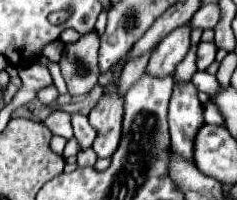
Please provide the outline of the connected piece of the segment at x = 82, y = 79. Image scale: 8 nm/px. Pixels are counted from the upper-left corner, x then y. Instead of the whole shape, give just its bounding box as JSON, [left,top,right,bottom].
[59,33,99,95]

